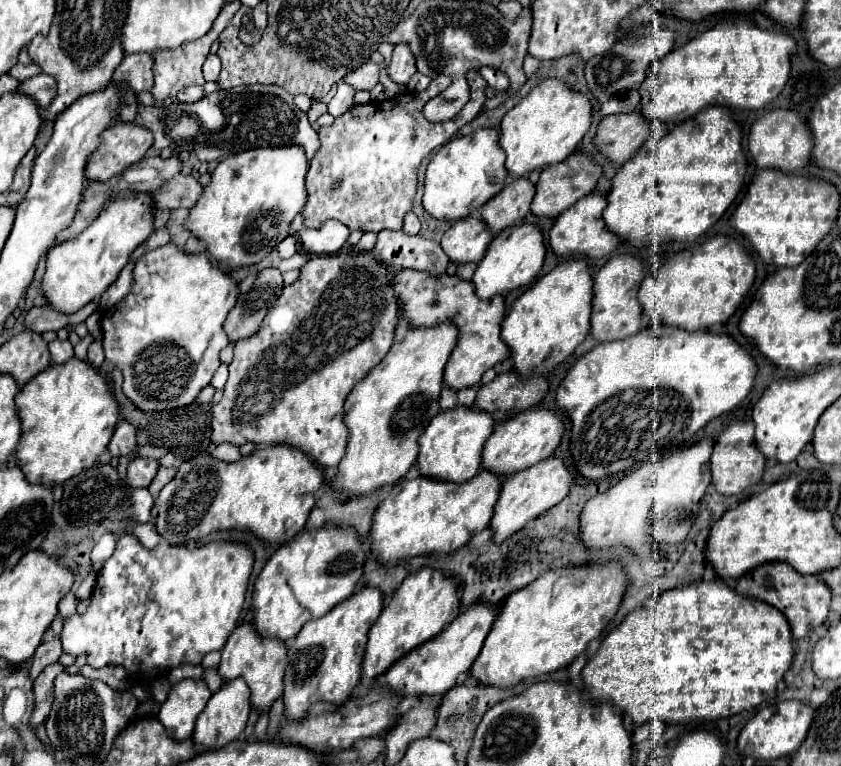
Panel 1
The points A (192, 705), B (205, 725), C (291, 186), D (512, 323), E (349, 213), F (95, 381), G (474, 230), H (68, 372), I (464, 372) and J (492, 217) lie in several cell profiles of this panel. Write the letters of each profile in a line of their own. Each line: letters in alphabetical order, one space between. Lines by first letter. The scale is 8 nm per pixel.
A
B
C
D
E
F H
G
I
J

